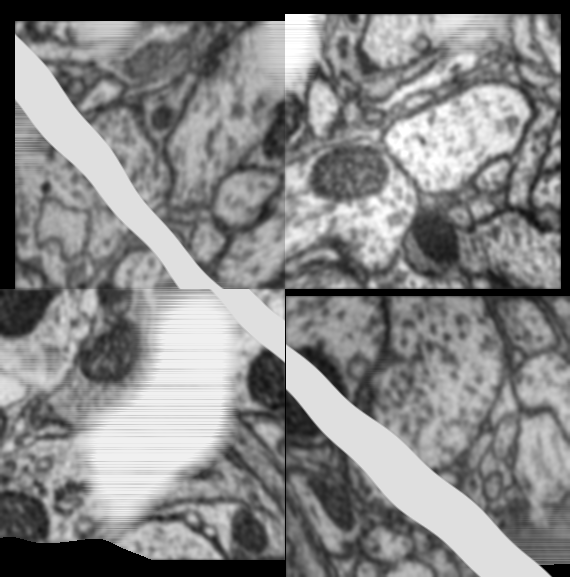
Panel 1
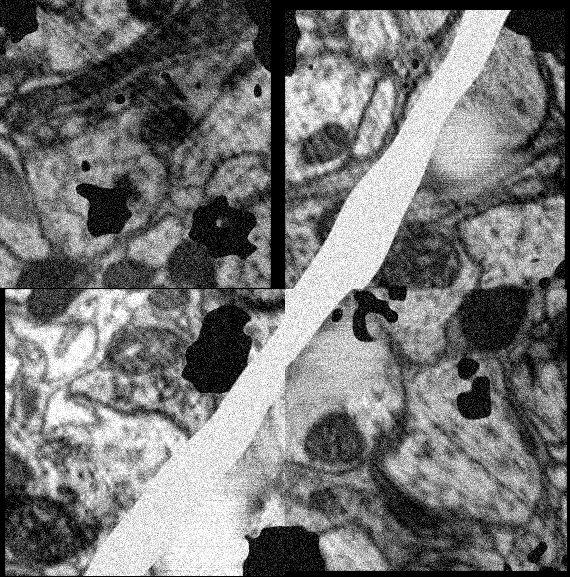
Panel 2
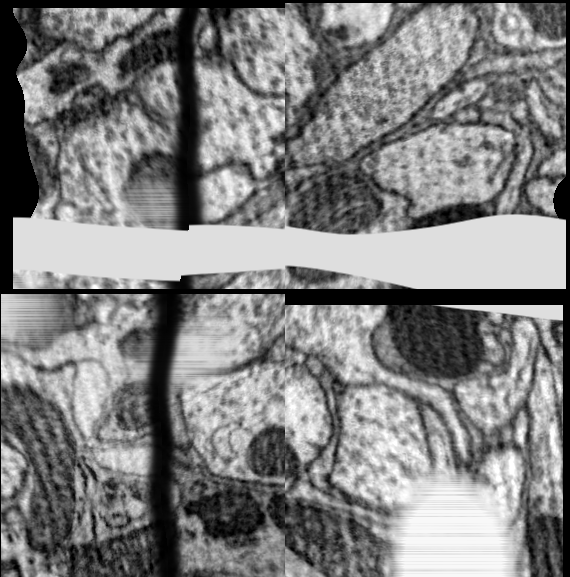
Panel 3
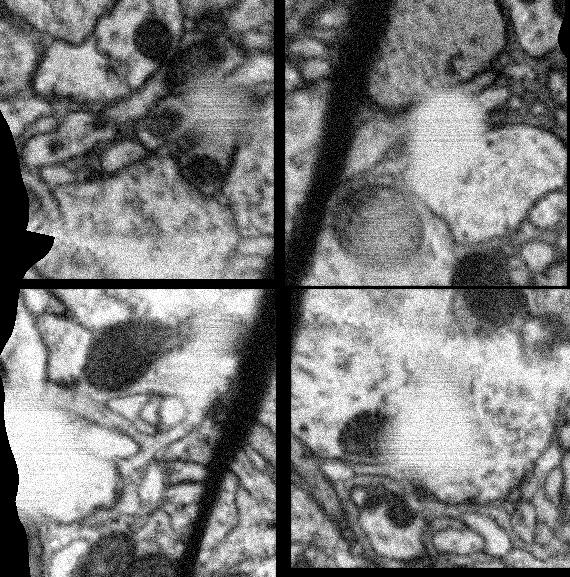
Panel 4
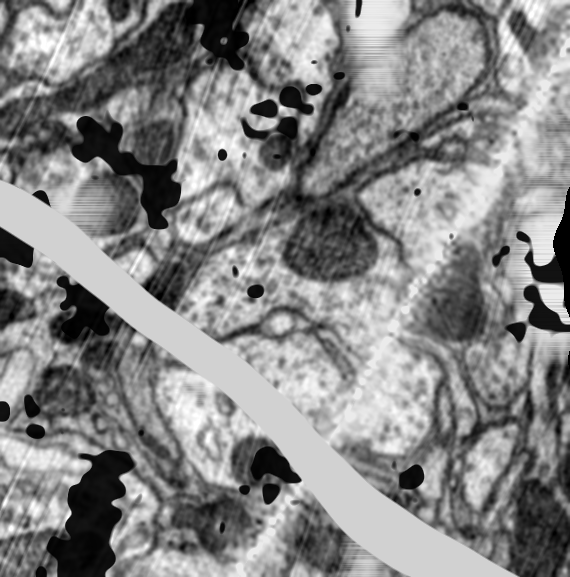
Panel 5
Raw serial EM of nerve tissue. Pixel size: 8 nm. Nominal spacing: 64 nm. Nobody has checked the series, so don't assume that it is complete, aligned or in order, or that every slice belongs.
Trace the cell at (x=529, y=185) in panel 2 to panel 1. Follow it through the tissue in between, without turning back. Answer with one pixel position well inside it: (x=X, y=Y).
(x=418, y=101)

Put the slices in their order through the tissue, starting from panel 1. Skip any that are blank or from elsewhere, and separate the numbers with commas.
1, 4, 2, 5, 3

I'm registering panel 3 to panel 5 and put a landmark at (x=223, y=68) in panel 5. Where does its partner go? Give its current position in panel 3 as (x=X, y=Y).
(x=213, y=64)

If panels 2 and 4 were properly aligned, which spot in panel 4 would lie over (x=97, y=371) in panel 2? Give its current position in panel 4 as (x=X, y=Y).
(x=196, y=430)

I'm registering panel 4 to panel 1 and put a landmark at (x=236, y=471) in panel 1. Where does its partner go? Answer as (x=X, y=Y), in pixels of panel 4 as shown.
(x=302, y=510)

